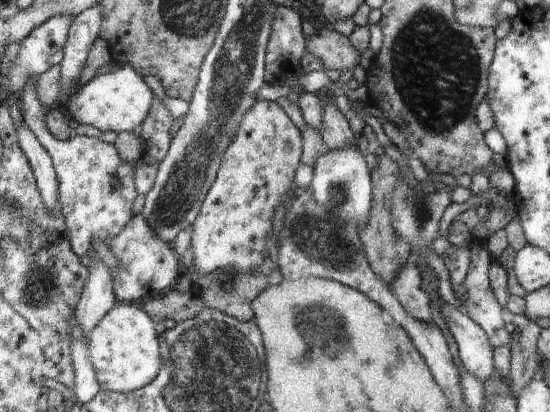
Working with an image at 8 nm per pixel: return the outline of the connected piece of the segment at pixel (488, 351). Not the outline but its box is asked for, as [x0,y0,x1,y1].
[440,303,494,382]

